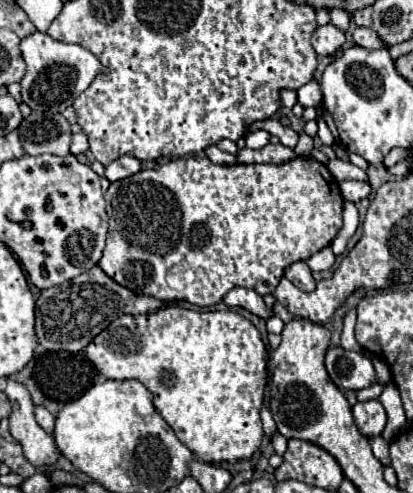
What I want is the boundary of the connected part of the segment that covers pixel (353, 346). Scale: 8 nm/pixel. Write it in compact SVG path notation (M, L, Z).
M351 309L345 317L345 327L343 327L343 333L341 333L341 347L349 349L349 351L363 353L361 345L355 339L355 309Z

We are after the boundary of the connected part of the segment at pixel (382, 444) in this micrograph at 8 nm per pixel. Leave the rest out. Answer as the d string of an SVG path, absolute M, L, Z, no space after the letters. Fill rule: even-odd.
M381 435L371 437L369 441L371 441L371 445L373 445L373 453L375 453L375 457L377 457L383 465L389 465L391 461L389 461L389 445L387 445L387 441L385 441Z

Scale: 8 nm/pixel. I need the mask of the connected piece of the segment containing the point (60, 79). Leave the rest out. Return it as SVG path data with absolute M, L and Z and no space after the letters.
M35 31L33 35L21 41L21 53L27 63L27 73L21 79L23 101L31 109L51 109L63 113L73 105L75 97L79 97L95 79L95 75L103 69L99 59L75 43L63 43L51 39L47 33Z

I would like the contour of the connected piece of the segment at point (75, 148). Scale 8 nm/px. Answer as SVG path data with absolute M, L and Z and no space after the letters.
M75 133L73 135L73 141L71 141L71 153L73 155L79 155L79 153L85 153L87 149L89 149L87 135L85 133Z

